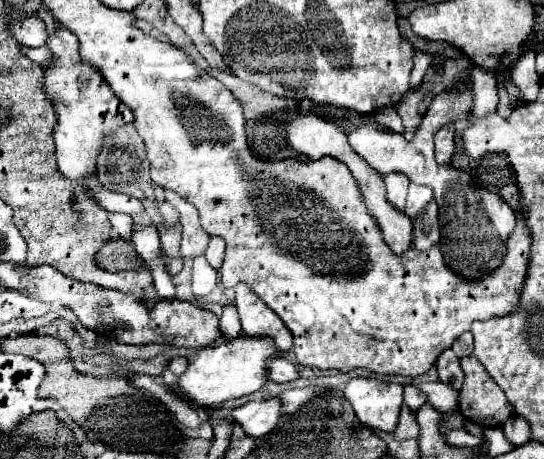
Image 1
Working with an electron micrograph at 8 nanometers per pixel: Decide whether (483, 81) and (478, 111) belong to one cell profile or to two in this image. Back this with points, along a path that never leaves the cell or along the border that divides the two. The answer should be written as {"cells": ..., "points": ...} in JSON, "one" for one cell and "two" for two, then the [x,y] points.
{"cells":"one","points":[[482,96]]}

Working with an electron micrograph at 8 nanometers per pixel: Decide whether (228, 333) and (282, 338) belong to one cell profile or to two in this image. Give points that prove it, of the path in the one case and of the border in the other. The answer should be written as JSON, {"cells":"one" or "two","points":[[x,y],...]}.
{"cells":"two","points":[[234,305],[235,308],[238,310],[241,326],[245,334]]}

